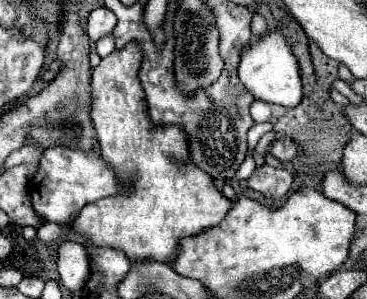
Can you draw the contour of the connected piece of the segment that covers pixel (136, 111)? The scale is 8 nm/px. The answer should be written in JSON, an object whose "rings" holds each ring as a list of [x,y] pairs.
{"rings":[[[129,41],[127,47],[115,49],[111,55],[103,57],[101,63],[93,69],[91,77],[91,119],[97,131],[97,139],[101,145],[101,155],[115,167],[119,177],[135,175],[135,187],[129,195],[115,195],[107,199],[99,199],[87,205],[79,217],[75,219],[75,231],[83,233],[93,245],[121,249],[129,259],[147,259],[169,263],[175,257],[179,239],[185,235],[195,235],[207,227],[221,223],[231,209],[231,201],[217,189],[213,179],[191,163],[189,159],[189,143],[187,133],[181,125],[155,125],[149,117],[149,107],[145,101],[145,91],[137,77],[143,63],[143,51],[135,41]]]}

